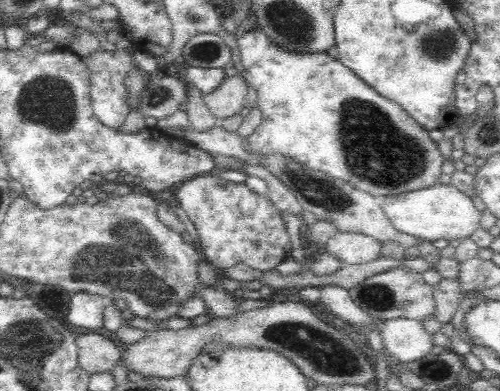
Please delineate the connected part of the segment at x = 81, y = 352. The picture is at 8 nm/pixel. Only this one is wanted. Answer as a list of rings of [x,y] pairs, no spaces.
[[[85,333],[76,337],[78,366],[89,374],[111,371],[122,357],[122,348],[109,338],[97,333]]]

